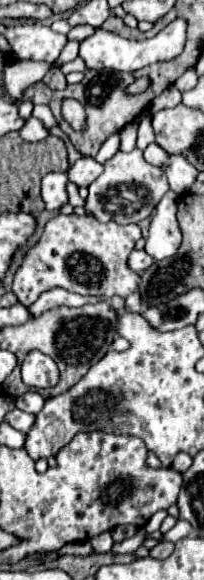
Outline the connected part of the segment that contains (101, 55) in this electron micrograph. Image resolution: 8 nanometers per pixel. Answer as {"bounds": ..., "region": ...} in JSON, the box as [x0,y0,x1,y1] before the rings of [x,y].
{"bounds":[80,18,186,72],"region":[[[176,18],[172,24],[168,24],[162,32],[158,32],[150,40],[126,40],[114,32],[96,28],[96,32],[92,36],[82,40],[80,58],[92,70],[110,68],[110,70],[120,70],[120,72],[136,72],[148,64],[176,58],[184,50],[184,40],[186,40],[186,20],[182,20],[182,18]]]}

